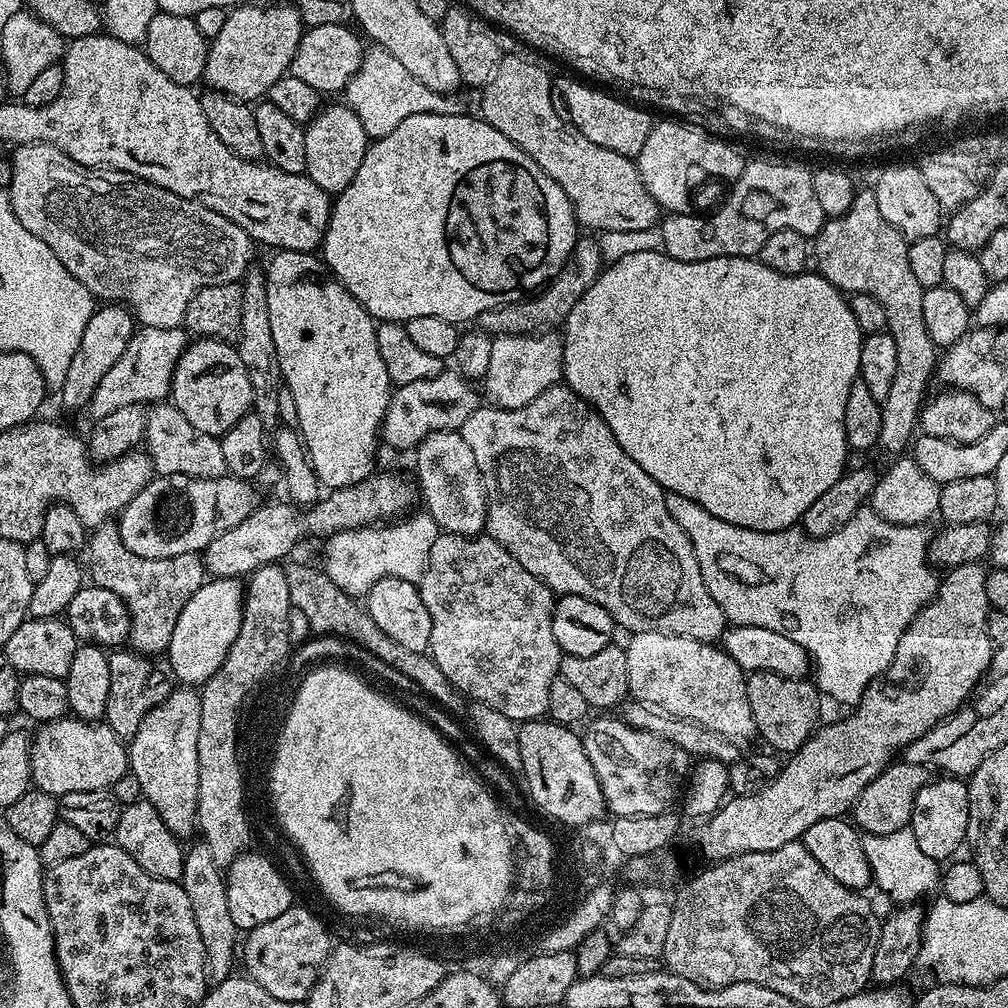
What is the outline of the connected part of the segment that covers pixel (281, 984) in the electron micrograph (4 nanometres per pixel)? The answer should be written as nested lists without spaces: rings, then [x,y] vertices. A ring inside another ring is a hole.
[[[293,906],[270,922],[247,929],[245,936],[248,937],[242,940],[242,960],[244,956],[243,971],[248,979],[258,982],[274,998],[282,998],[282,1002],[307,1001],[334,947],[327,926],[310,909]]]

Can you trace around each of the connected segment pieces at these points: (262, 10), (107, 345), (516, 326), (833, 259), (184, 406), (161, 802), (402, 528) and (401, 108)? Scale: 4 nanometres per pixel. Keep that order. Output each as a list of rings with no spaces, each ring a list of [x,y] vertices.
[[[292,2],[244,4],[241,8],[233,7],[225,16],[228,17],[221,22],[216,37],[213,35],[210,40],[203,83],[234,100],[259,101],[267,97],[278,78],[289,75],[294,50],[298,50],[298,42],[306,31],[305,22]]]
[[[108,302],[93,311],[90,322],[86,322],[86,330],[82,330],[82,342],[78,342],[78,350],[74,350],[70,370],[66,370],[66,382],[62,382],[58,390],[58,396],[66,407],[87,409],[94,390],[98,390],[98,382],[102,382],[106,370],[122,358],[122,350],[126,350],[137,327],[137,321],[123,303]]]
[[[577,239],[572,256],[564,263],[562,270],[539,294],[531,298],[517,300],[514,304],[501,304],[478,317],[478,328],[493,337],[498,336],[535,336],[549,330],[556,330],[564,319],[578,306],[578,298],[587,296],[590,286],[595,282],[605,267],[606,259],[600,253],[600,244],[596,240]]]
[[[861,187],[856,193],[854,202],[846,214],[825,219],[822,230],[814,238],[814,268],[819,275],[825,276],[834,287],[845,294],[857,292],[870,294],[882,302],[882,310],[886,310],[887,332],[894,338],[894,346],[898,350],[898,366],[894,370],[894,382],[886,398],[880,401],[882,410],[882,434],[878,434],[876,448],[884,451],[888,458],[895,458],[909,451],[918,432],[920,410],[924,406],[926,393],[929,391],[928,379],[933,379],[938,363],[936,344],[926,334],[926,321],[922,318],[922,294],[925,288],[918,286],[907,260],[909,241],[903,234],[894,230],[886,218],[882,218],[882,210],[878,210],[878,198],[871,187]]]
[[[196,338],[184,349],[184,353],[178,358],[178,366],[174,370],[172,379],[172,391],[170,400],[194,426],[194,430],[202,430],[202,434],[210,434],[221,437],[238,418],[242,418],[252,408],[252,391],[250,390],[250,378],[246,374],[246,366],[242,366],[242,358],[237,354],[235,347],[226,340],[209,340],[207,338]]]
[[[180,686],[142,718],[138,734],[127,745],[130,776],[140,787],[139,795],[158,810],[162,822],[166,822],[166,830],[181,842],[198,832],[198,726],[201,722],[199,691],[192,686]]]
[[[424,510],[417,511],[411,518],[388,522],[383,526],[342,530],[323,541],[322,570],[334,586],[353,598],[367,597],[370,586],[387,576],[406,578],[406,582],[416,584],[424,577],[424,569],[428,567],[430,546],[434,546],[434,538],[440,535],[441,528]]]
[[[372,46],[367,49],[354,74],[350,78],[346,89],[346,103],[348,107],[358,114],[366,134],[370,138],[379,138],[390,134],[394,126],[399,126],[401,122],[406,122],[406,118],[414,118],[414,114],[446,114],[447,116],[463,116],[466,108],[460,100],[452,94],[435,92],[430,90],[430,86],[422,86],[394,54],[390,54],[386,49],[379,46]]]

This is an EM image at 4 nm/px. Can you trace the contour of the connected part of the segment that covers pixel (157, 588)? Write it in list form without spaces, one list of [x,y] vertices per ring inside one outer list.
[[[112,522],[100,525],[91,533],[86,544],[87,552],[91,583],[116,594],[128,608],[130,630],[127,643],[131,651],[155,657],[167,653],[182,606],[186,606],[186,602],[190,602],[195,592],[206,583],[203,559],[194,552],[157,560],[130,554],[122,542],[119,527]]]

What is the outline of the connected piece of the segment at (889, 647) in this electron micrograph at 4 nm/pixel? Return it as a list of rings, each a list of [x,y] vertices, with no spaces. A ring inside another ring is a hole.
[[[669,492],[666,495],[666,510],[670,510],[670,518],[682,526],[682,530],[690,538],[694,554],[698,558],[698,566],[702,570],[702,578],[714,598],[714,602],[720,604],[725,617],[733,625],[745,624],[746,626],[763,626],[765,630],[775,630],[786,638],[798,642],[808,652],[811,663],[820,673],[814,676],[814,683],[825,697],[837,700],[840,704],[855,706],[862,698],[869,684],[881,679],[884,671],[894,662],[894,652],[898,650],[898,644],[902,642],[902,634],[906,626],[922,611],[925,604],[932,601],[938,587],[938,572],[930,563],[930,532],[927,527],[915,524],[914,526],[898,526],[886,522],[871,507],[865,506],[846,522],[834,534],[819,538],[809,538],[799,527],[783,528],[777,532],[759,532],[742,526],[734,526],[730,522],[722,522],[722,518],[716,518],[710,514],[710,510],[702,510],[698,502],[690,502],[690,498],[682,498],[682,494]]]

